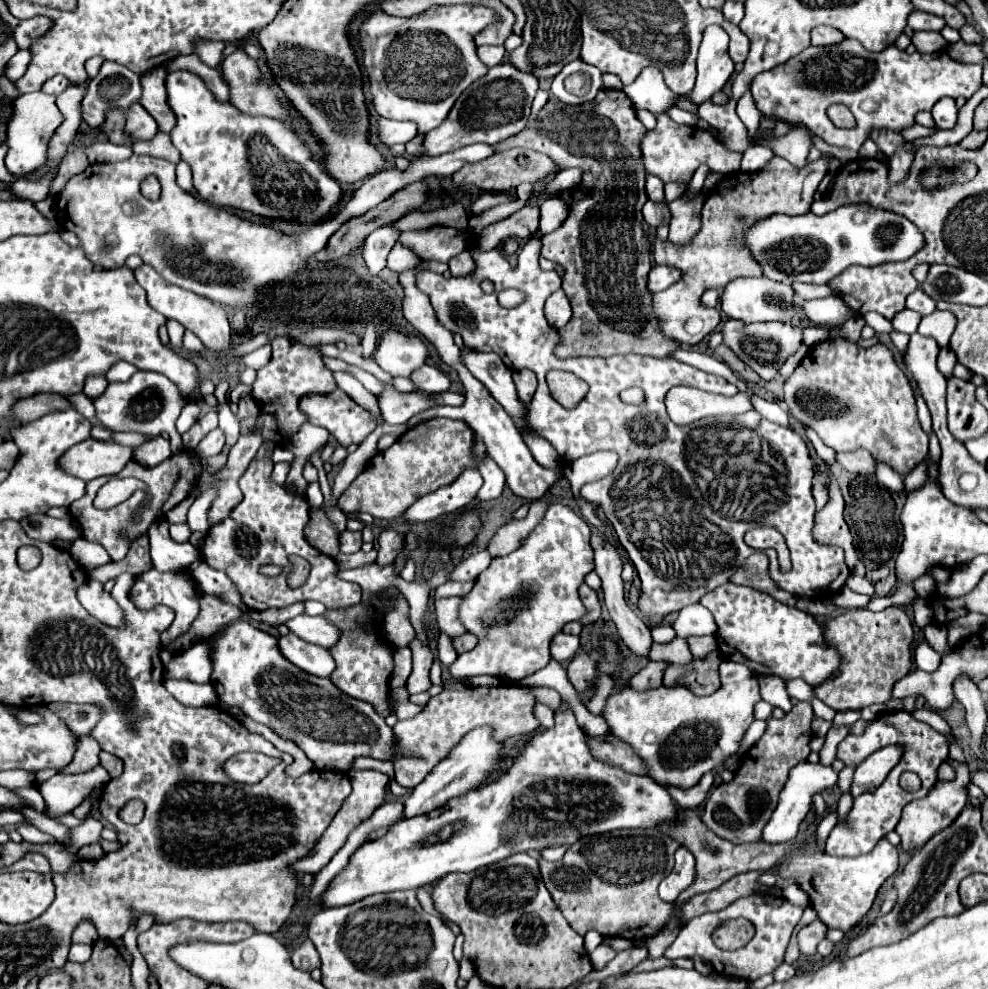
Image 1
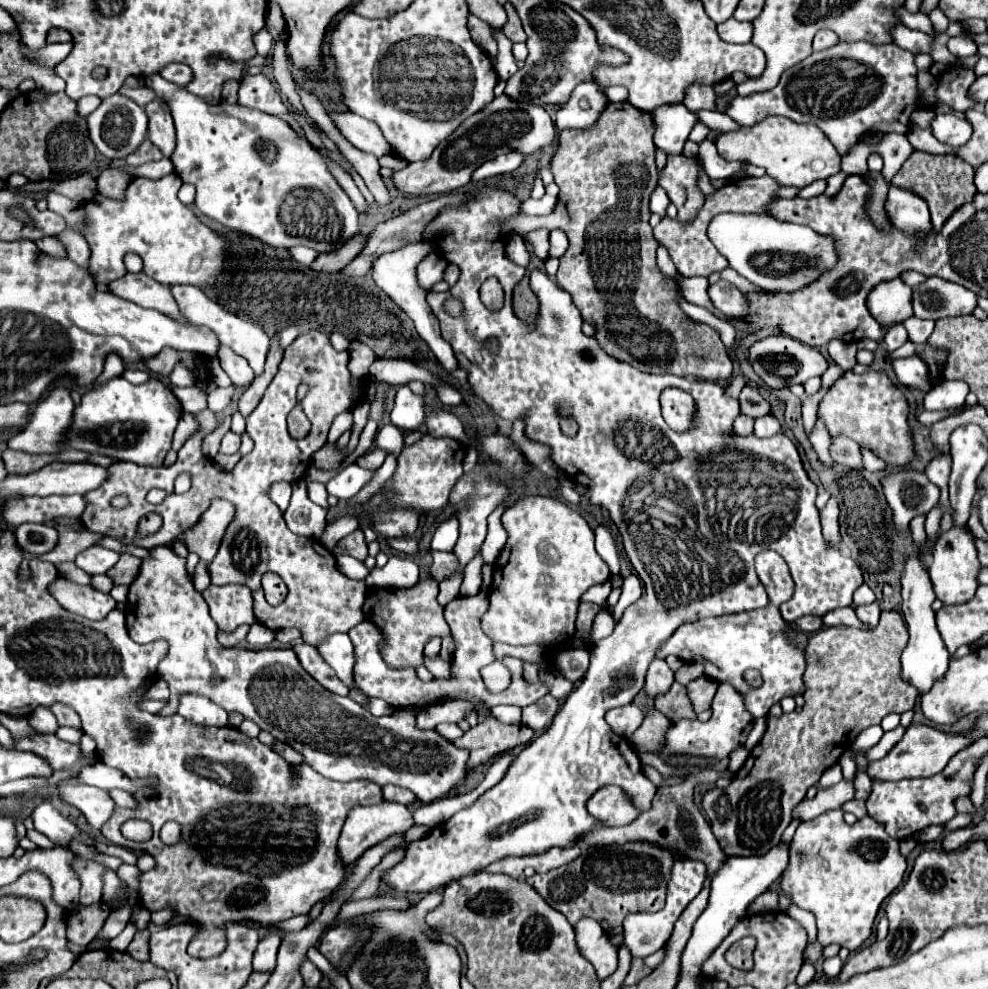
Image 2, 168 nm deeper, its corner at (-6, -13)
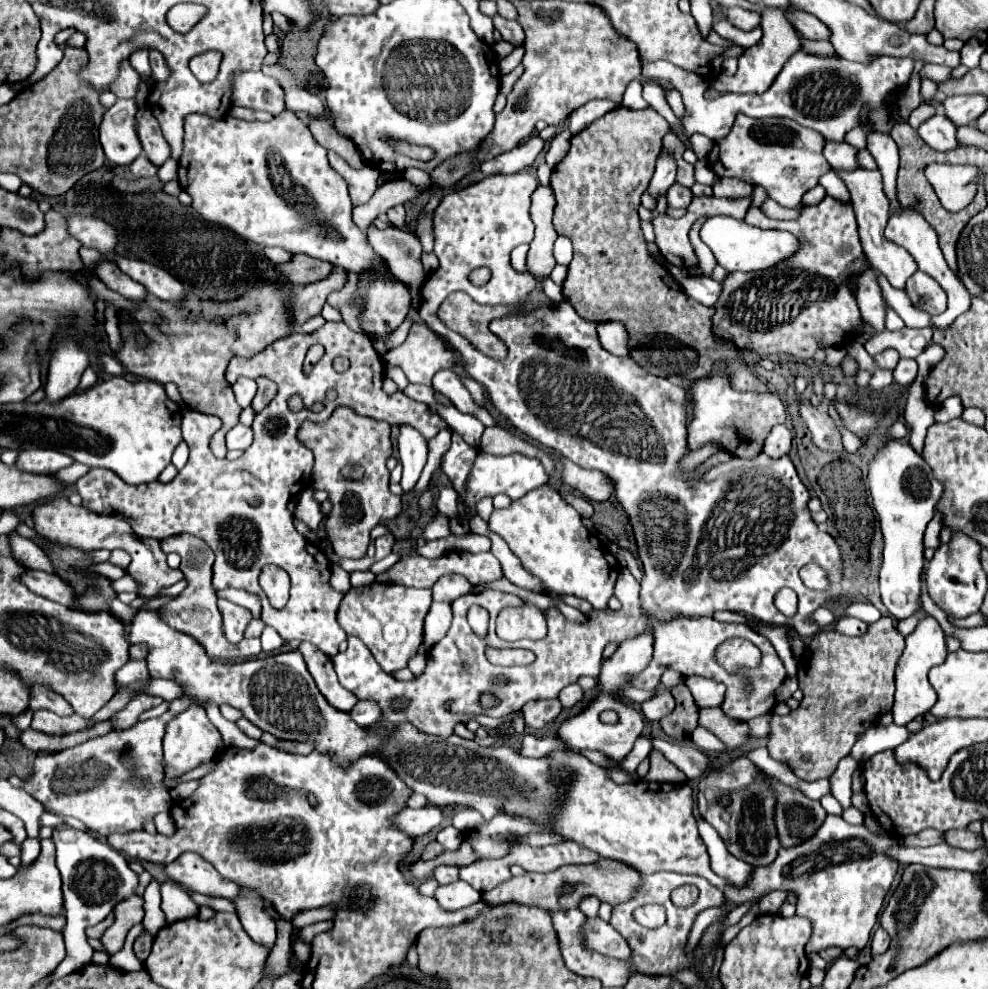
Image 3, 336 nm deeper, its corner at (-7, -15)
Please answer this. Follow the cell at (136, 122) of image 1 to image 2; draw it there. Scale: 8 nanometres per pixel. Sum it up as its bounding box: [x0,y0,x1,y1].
[125,141,163,167]

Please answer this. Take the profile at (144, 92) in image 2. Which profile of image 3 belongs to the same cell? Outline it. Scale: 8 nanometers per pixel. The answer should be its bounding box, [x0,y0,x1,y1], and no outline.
[110,61,140,99]

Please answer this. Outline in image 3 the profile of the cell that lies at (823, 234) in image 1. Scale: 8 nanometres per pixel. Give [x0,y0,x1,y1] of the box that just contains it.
[700,217,800,273]

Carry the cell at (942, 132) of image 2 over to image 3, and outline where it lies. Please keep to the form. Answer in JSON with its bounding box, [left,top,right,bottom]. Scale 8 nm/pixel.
[918,113,960,151]

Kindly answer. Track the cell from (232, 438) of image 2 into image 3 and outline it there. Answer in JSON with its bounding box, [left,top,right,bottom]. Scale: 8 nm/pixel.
[226,425,252,449]

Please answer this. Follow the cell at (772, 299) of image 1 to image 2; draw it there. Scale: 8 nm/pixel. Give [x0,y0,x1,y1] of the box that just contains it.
[707,279,747,319]

